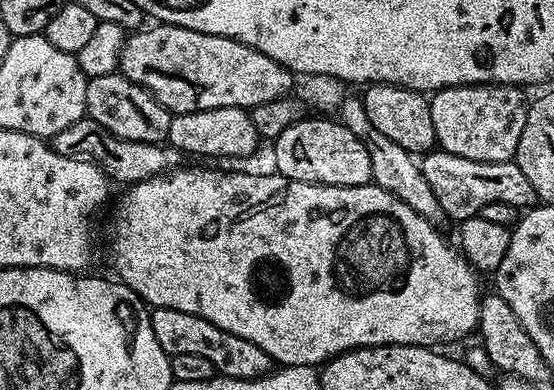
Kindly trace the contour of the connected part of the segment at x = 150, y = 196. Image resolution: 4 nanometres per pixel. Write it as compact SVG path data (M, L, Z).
M181 167L173 169L164 174L163 177L151 177L145 181L135 182L131 186L132 189L124 197L124 202L120 205L120 211L116 219L116 242L112 245L112 261L116 264L115 276L119 278L123 284L132 288L138 296L143 299L149 306L161 309L162 307L170 307L174 311L186 311L190 315L198 315L202 319L206 319L210 323L214 323L218 327L222 327L222 331L230 331L234 335L238 335L242 339L246 339L250 343L254 343L258 347L262 347L262 351L266 351L266 355L270 355L273 362L279 363L281 366L286 365L310 365L313 367L323 366L324 362L330 357L337 357L339 353L349 353L351 349L361 349L362 347L370 347L371 345L423 345L425 347L444 347L447 341L460 341L468 332L475 330L480 324L480 299L482 296L482 288L476 282L478 278L477 270L469 265L467 259L462 256L459 248L455 244L452 245L439 233L437 226L431 221L427 221L422 215L418 215L418 211L410 211L410 207L406 207L406 203L402 203L402 199L398 199L394 195L390 195L390 191L386 191L382 187L373 185L311 185L305 181L291 181L288 177L281 177L275 171L269 173L223 173L220 169L187 169Z

